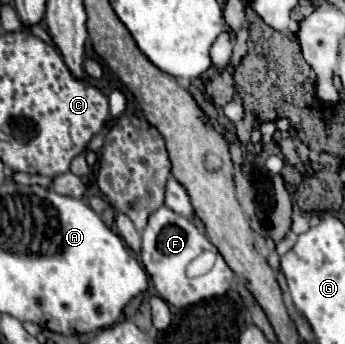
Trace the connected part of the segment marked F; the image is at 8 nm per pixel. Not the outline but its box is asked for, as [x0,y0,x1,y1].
[142,207,234,307]

